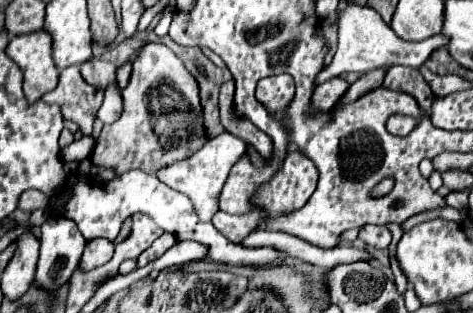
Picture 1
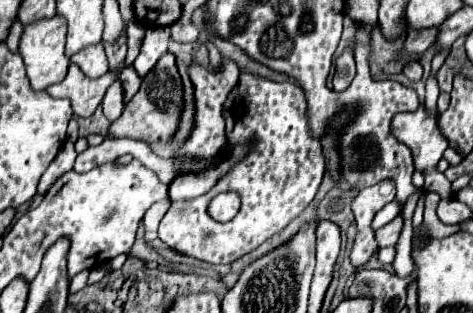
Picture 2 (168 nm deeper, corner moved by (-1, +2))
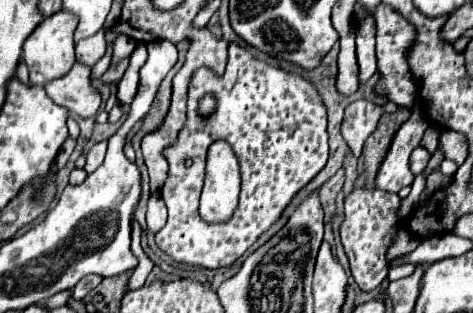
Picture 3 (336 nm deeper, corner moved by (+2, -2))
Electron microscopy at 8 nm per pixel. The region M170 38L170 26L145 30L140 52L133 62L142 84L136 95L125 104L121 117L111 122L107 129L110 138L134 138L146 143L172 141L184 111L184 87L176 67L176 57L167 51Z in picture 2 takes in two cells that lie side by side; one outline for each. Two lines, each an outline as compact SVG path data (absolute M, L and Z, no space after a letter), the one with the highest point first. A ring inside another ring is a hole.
M170 26L153 27L145 30L140 52L133 62L134 69L139 73L140 78L145 77L154 65L157 65L160 56L167 53L170 38Z
M168 50L142 78L139 91L125 104L121 117L111 122L107 129L110 138L134 138L146 143L172 141L184 111L184 87L178 72L176 57Z

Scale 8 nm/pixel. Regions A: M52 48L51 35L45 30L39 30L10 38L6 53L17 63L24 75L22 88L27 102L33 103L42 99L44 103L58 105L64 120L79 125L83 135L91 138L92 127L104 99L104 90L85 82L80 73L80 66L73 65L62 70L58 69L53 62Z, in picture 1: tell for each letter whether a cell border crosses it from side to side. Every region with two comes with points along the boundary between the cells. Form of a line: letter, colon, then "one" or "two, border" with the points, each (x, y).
A: two, border (60, 70), (56, 86), (46, 92), (42, 98)

